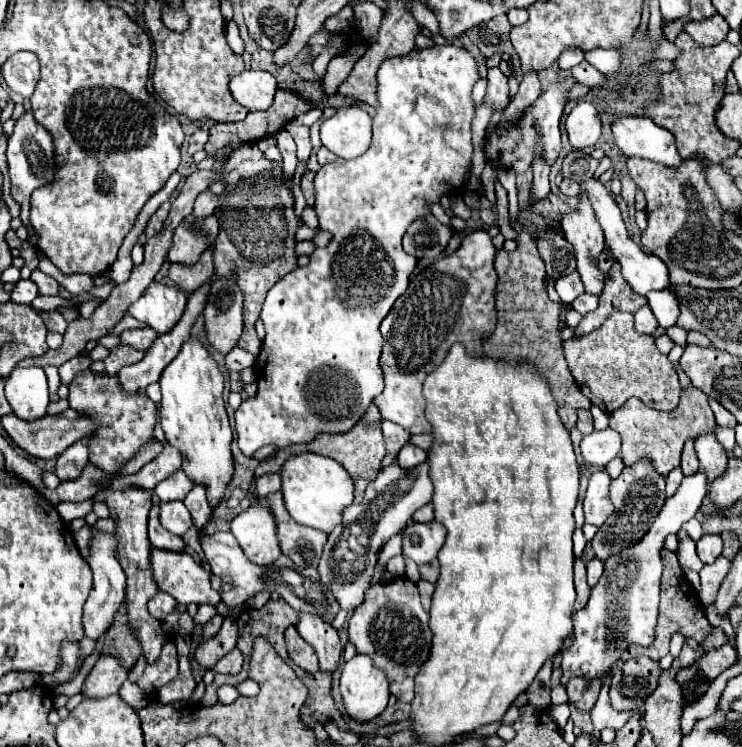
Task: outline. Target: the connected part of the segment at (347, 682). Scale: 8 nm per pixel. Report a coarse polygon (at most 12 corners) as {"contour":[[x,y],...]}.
{"contour":[[356,653],[344,663],[340,693],[358,721],[388,705],[388,677]]}

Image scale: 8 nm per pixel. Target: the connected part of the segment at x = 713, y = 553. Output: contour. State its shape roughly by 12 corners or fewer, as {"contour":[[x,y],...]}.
{"contour":[[702,535],[696,551],[702,563],[722,553],[720,535]]}

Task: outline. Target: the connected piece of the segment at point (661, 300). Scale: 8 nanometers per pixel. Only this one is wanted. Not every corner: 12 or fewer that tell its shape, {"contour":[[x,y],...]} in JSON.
{"contour":[[674,289],[652,291],[648,305],[660,327],[668,329],[678,319]]}

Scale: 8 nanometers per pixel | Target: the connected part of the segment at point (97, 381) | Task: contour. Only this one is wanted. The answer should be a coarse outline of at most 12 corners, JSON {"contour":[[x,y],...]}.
{"contour":[[78,373],[70,407],[100,423],[90,461],[116,473],[154,435],[156,405]]}

